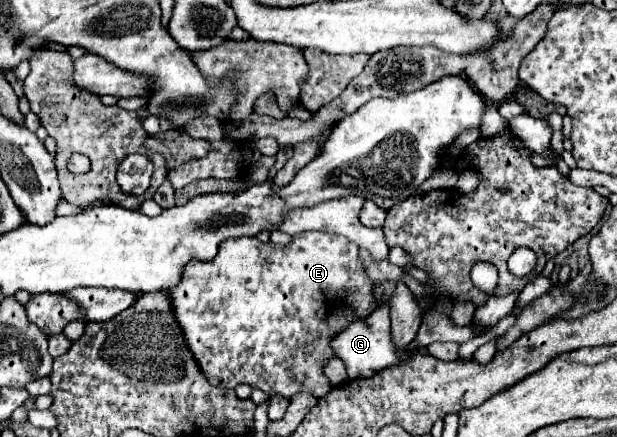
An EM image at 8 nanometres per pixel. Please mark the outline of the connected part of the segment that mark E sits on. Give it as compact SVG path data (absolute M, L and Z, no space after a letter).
M300 233L300 237L294 237L282 247L274 243L264 245L256 237L224 241L216 261L210 261L208 265L192 265L188 277L170 291L170 297L188 347L196 353L202 373L212 385L234 389L240 383L248 383L262 389L266 395L276 393L292 397L294 393L310 391L316 397L322 397L330 391L330 381L324 377L322 367L334 355L328 341L348 321L362 319L376 309L372 285L374 283L364 275L356 245L346 237Z

